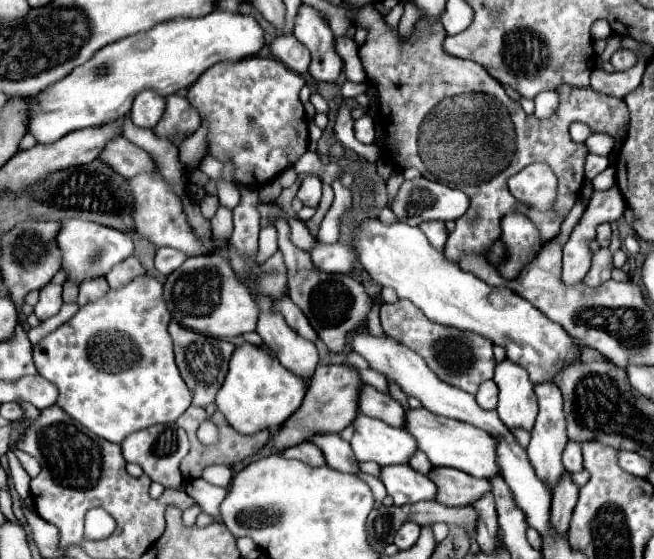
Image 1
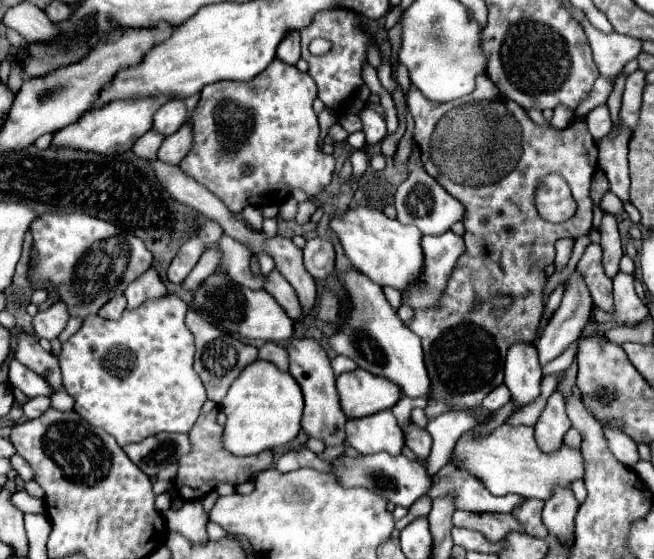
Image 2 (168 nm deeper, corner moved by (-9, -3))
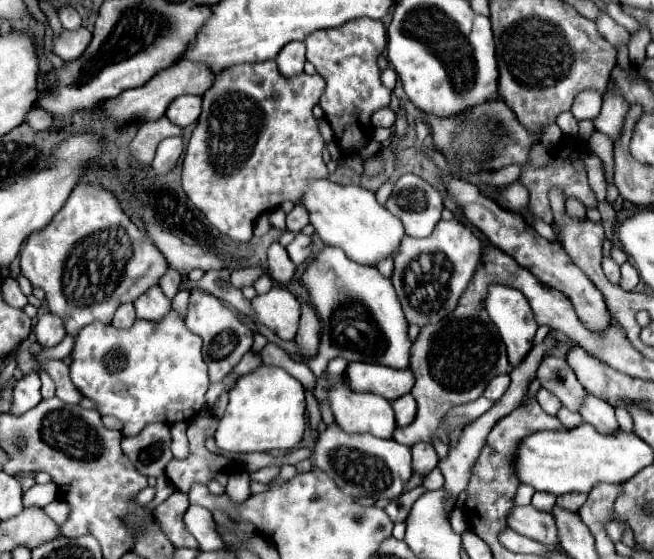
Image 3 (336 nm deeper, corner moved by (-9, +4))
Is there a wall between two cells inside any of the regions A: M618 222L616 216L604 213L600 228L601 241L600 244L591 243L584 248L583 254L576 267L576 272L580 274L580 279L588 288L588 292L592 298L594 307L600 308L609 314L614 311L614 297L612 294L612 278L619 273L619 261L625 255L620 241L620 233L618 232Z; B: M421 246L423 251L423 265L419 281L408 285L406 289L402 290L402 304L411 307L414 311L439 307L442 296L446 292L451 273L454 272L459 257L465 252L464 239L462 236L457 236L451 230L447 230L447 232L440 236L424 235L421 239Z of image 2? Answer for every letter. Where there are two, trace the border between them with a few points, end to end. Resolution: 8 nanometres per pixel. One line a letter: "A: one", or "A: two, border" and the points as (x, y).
A: two, border (600, 244), (603, 271), (611, 279)
B: one

